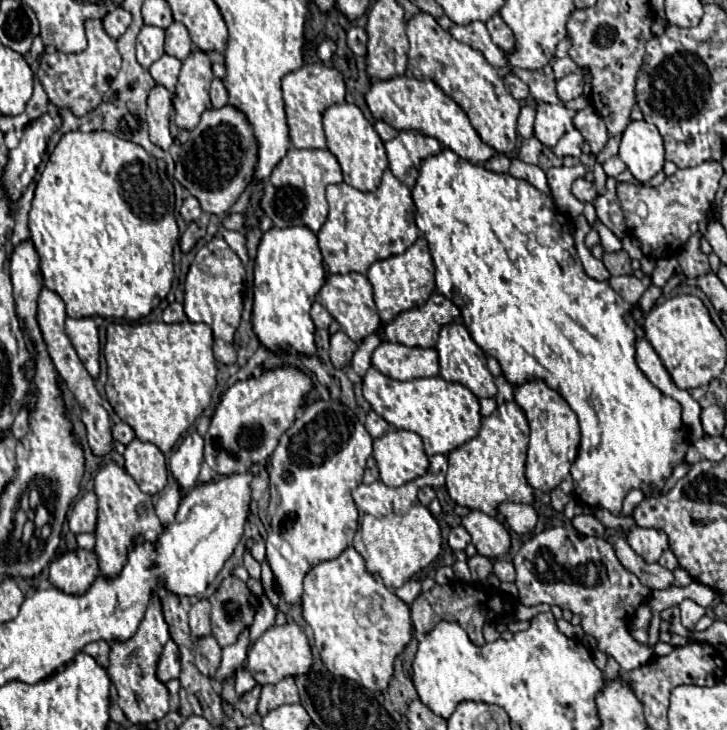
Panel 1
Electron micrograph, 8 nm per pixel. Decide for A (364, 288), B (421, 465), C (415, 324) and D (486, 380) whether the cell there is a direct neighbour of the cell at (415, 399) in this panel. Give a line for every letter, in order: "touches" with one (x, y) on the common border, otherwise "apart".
A: apart
B: touches (416, 433)
C: apart
D: touches (462, 385)

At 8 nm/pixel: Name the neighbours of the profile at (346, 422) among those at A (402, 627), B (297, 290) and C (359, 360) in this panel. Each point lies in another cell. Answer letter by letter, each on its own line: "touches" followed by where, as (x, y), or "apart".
A: touches (315, 565)
B: apart
C: apart

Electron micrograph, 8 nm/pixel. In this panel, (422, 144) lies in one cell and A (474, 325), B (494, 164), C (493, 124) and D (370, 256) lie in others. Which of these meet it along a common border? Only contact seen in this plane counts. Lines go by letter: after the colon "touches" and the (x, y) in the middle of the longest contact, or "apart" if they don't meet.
A: touches (419, 165)
B: apart
C: apart
D: touches (398, 178)

